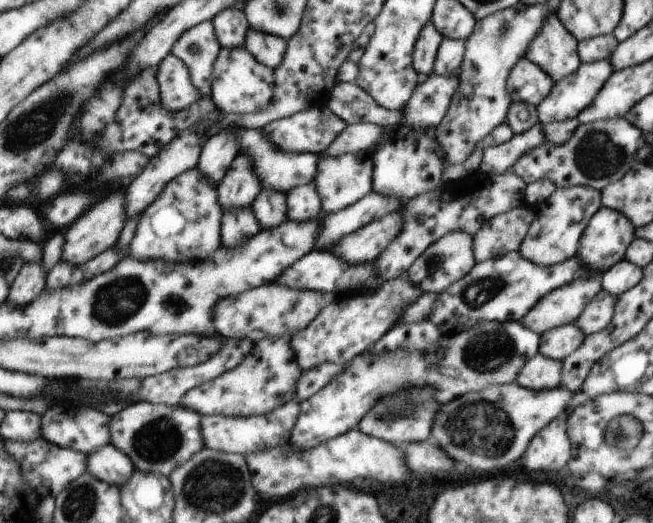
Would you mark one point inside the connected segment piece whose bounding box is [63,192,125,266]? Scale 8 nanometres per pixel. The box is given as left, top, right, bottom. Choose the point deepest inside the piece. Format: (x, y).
(96, 232)

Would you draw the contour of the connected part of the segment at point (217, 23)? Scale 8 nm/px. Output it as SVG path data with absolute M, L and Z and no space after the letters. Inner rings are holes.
M231 7L210 20L220 48L241 48L248 24L241 7Z

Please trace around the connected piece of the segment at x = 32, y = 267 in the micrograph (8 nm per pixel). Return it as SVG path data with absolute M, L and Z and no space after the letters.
M37 262L24 266L25 270L21 270L19 278L17 278L17 286L13 286L11 296L9 296L9 304L13 308L21 308L31 304L39 292L45 290L45 274L43 274L43 266Z

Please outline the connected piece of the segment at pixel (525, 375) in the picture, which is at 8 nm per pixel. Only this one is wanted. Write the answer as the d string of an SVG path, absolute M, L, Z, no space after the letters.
M538 352L535 357L525 362L515 381L527 390L551 390L560 386L562 372L562 361L545 358L545 355Z

